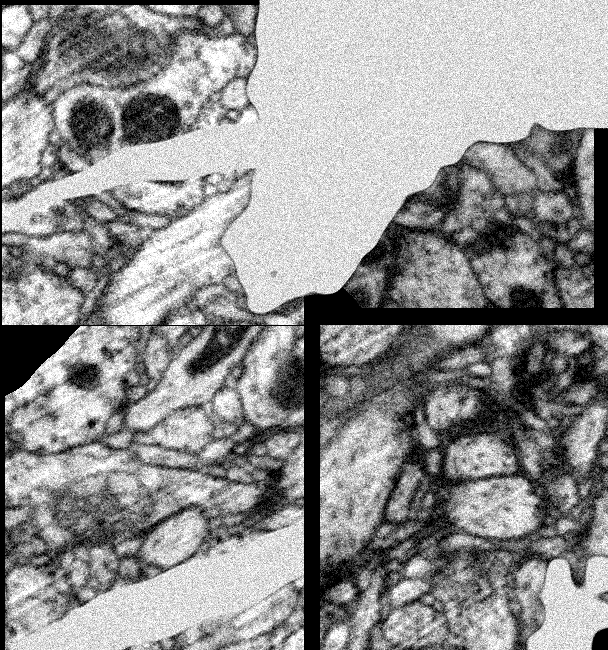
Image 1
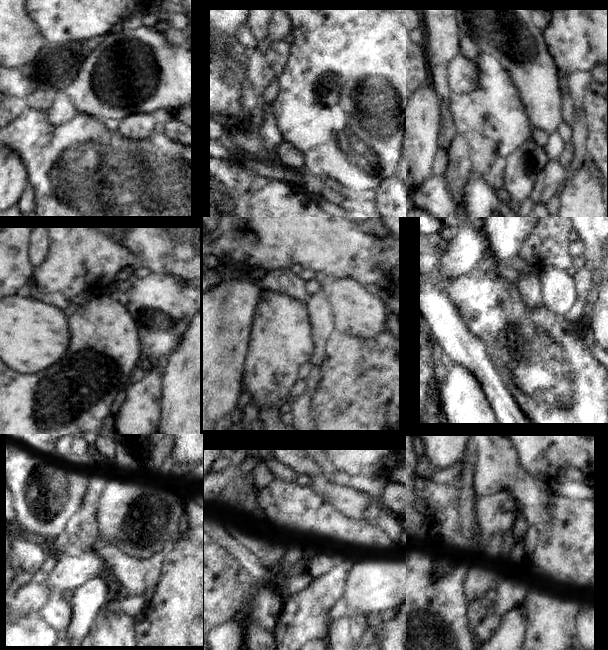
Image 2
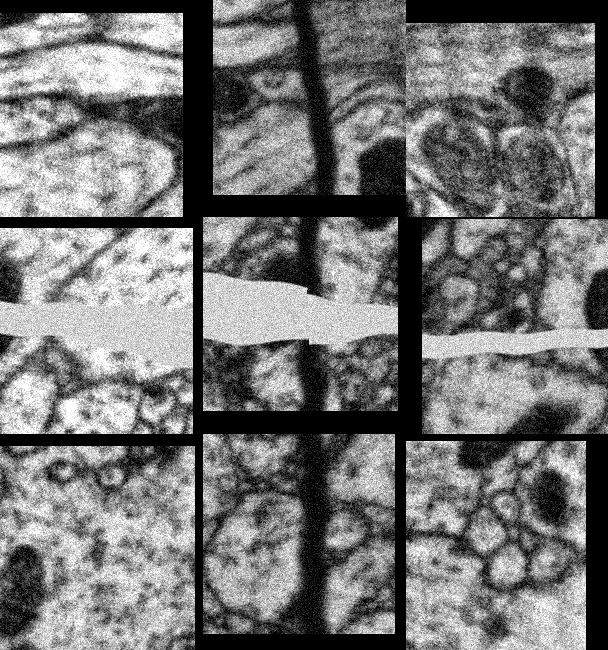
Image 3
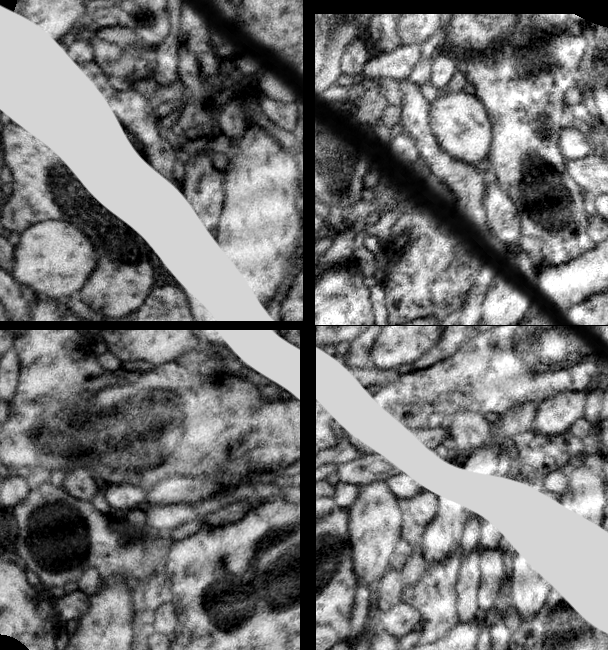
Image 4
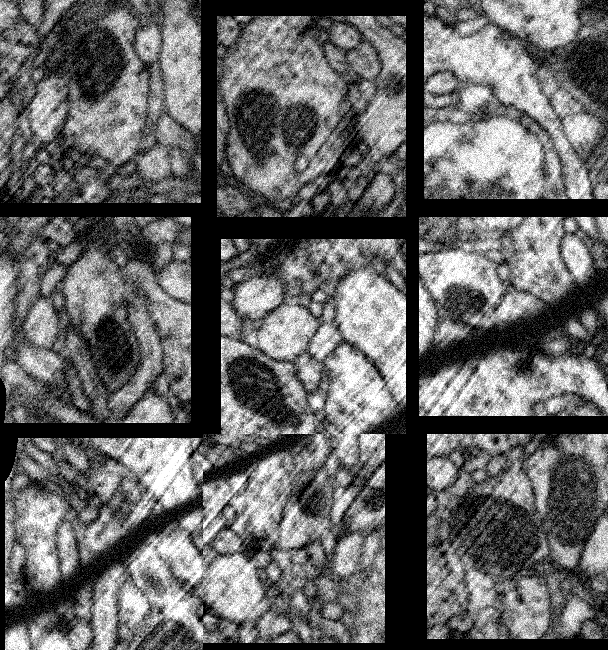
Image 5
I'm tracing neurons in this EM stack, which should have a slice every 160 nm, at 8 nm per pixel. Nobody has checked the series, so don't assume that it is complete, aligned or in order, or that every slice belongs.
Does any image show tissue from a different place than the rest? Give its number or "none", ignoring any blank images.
3

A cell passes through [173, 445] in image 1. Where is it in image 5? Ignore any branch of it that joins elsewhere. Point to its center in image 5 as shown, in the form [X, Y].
[41, 324]

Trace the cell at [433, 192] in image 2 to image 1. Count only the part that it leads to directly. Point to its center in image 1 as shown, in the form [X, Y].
[276, 392]

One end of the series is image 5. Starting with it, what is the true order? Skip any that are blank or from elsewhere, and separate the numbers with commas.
5, 2, 4, 1

